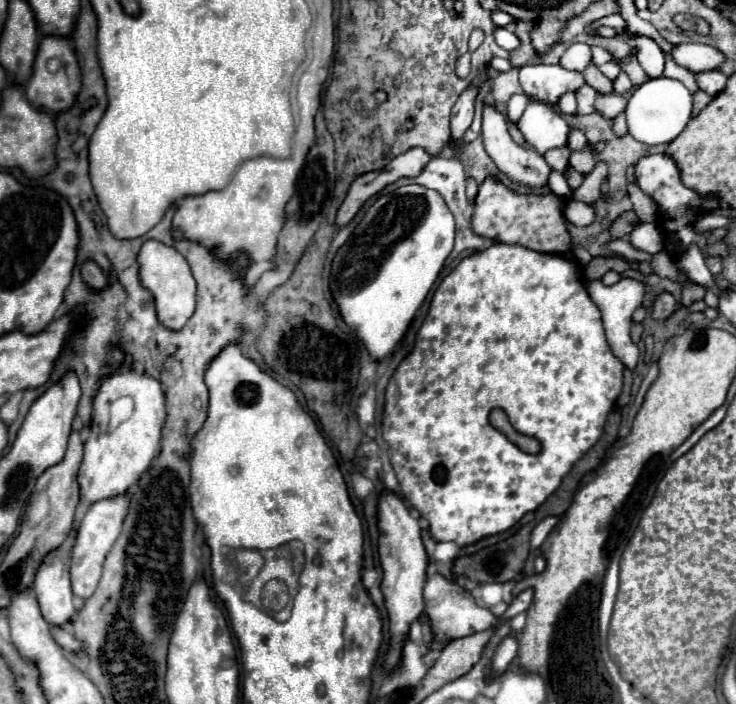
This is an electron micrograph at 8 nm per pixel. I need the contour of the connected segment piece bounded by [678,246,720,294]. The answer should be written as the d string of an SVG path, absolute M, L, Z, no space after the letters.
M690 246L690 248L684 252L684 256L678 258L678 268L680 268L682 272L686 272L692 282L702 284L704 288L710 288L710 290L714 290L716 294L720 294L720 288L718 288L714 276L710 274L710 270L706 268L706 262L704 262L698 246Z

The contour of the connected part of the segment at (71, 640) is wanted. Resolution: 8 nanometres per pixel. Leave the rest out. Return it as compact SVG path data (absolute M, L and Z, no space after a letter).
M52 626L52 634L54 634L54 640L56 640L56 644L60 644L68 654L74 654L74 652L78 652L80 648L82 648L82 644L72 636L72 632L70 630L66 630L69 628L68 626Z

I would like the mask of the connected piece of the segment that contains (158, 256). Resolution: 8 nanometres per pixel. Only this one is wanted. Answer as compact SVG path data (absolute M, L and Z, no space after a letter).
M148 240L144 242L138 254L138 262L140 262L142 286L148 288L154 296L158 320L166 328L180 330L188 322L188 318L194 314L194 308L196 308L196 280L192 278L192 270L186 258L172 246L166 246L158 240Z

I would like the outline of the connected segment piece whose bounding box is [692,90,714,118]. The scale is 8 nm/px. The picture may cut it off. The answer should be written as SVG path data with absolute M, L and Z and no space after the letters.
M702 90L694 92L694 110L692 110L692 116L696 118L696 116L700 114L700 110L702 110L702 108L706 108L712 100L714 100L714 96L710 96L710 94L702 92Z

